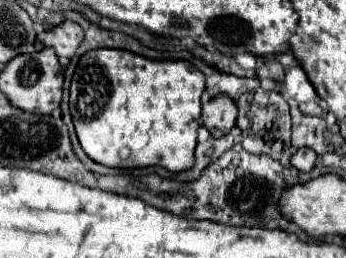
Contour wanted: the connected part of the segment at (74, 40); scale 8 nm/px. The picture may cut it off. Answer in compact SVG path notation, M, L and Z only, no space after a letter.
M65 20L63 24L59 24L59 26L55 26L47 32L37 34L37 42L41 46L55 48L59 58L63 56L63 58L71 60L75 56L77 48L81 46L81 42L83 42L83 36L85 34L83 34L83 28L79 24L75 24L71 20Z

